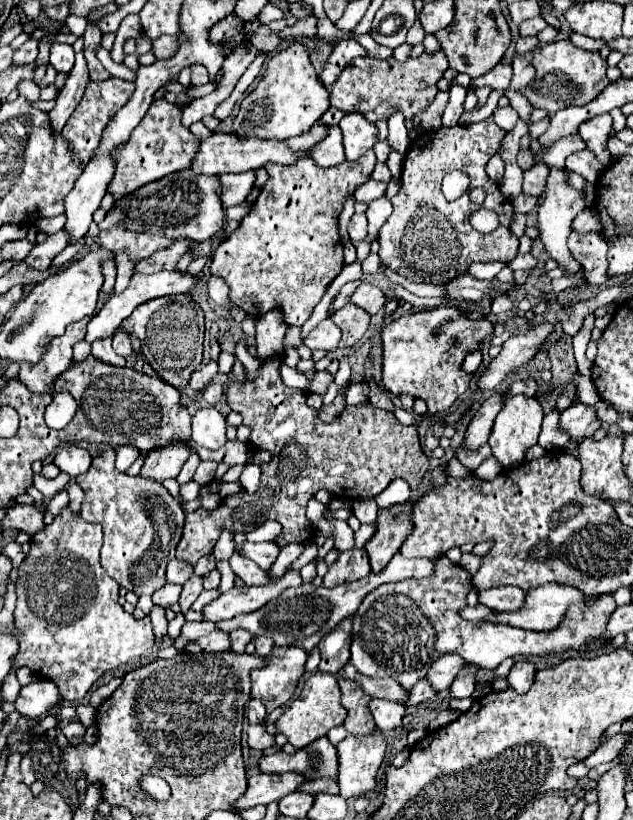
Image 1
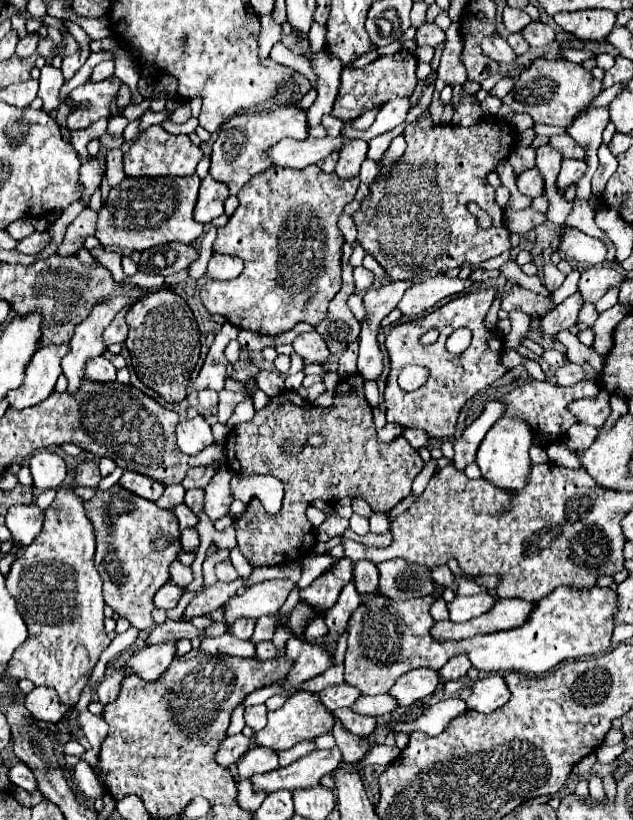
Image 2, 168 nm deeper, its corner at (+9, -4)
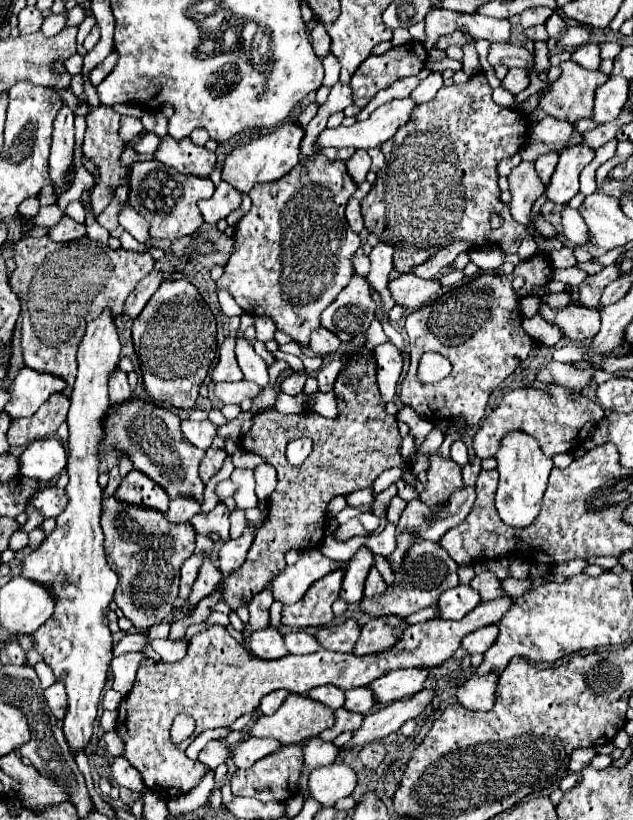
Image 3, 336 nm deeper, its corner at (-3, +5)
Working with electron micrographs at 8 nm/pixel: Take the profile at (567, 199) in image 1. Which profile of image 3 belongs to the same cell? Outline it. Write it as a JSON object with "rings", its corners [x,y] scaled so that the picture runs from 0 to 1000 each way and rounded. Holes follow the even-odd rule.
{"rings":[[[861,141],[855,149],[848,149],[839,156],[839,168],[855,171],[861,176],[874,176],[874,173],[896,173],[902,168],[905,154],[893,146],[880,146],[874,141]]]}

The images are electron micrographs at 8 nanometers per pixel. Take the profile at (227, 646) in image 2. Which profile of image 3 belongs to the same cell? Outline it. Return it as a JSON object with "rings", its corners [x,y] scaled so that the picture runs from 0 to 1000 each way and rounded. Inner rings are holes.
{"rings":[[[428,763],[393,776],[393,793],[412,805],[434,805],[457,798],[457,793],[450,793],[447,776]]]}

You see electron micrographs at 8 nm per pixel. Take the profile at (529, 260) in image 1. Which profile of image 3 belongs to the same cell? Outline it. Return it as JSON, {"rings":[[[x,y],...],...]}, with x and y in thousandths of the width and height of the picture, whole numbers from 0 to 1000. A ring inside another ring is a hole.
{"rings":[[[912,326],[894,328],[875,327],[874,329],[874,341],[889,344],[905,351],[913,350],[927,337],[929,334],[924,330]]]}

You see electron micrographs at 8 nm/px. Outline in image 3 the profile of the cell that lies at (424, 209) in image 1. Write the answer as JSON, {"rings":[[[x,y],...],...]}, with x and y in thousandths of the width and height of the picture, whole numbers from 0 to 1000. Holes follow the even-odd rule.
{"rings":[[[763,90],[744,93],[738,102],[700,105],[700,107],[687,115],[684,122],[678,122],[678,124],[671,124],[671,127],[665,127],[665,129],[656,132],[652,144],[649,144],[649,149],[646,149],[643,154],[630,156],[627,163],[624,163],[621,168],[615,168],[615,173],[605,173],[605,176],[602,176],[602,185],[608,188],[608,195],[611,195],[611,198],[608,198],[608,202],[596,210],[596,222],[589,224],[586,234],[570,244],[570,259],[573,259],[577,278],[586,280],[586,283],[592,283],[592,285],[602,290],[602,295],[624,300],[624,315],[621,315],[621,317],[624,317],[624,327],[627,327],[630,332],[649,332],[656,324],[668,322],[668,320],[678,317],[684,310],[690,310],[690,305],[697,305],[697,300],[709,300],[709,295],[719,295],[719,293],[741,293],[747,300],[776,300],[776,298],[807,298],[807,295],[820,295],[820,293],[826,293],[826,290],[836,288],[833,276],[814,271],[814,268],[807,266],[807,261],[804,261],[804,251],[791,246],[791,241],[788,241],[788,239],[791,239],[791,232],[788,232],[788,227],[785,227],[785,210],[782,210],[782,202],[785,202],[785,198],[788,198],[791,193],[801,193],[801,190],[817,188],[820,180],[833,173],[833,166],[836,166],[833,144],[829,144],[826,139],[820,139],[817,134],[795,132],[795,129],[782,127],[779,120],[776,120],[776,112],[779,112],[779,110],[776,110],[776,105],[769,102],[769,95],[766,95]],[[776,261],[788,261],[788,263],[795,266],[795,273],[791,273],[788,280],[779,280],[779,278],[776,278],[776,273],[773,273]]]}

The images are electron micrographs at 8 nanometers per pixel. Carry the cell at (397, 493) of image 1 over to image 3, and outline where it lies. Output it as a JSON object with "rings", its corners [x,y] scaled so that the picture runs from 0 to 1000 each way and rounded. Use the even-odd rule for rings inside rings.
{"rings":[[[611,637],[608,646],[599,651],[589,651],[586,659],[580,659],[580,666],[602,678],[615,678],[615,673],[621,673],[624,668],[624,641],[618,637]]]}

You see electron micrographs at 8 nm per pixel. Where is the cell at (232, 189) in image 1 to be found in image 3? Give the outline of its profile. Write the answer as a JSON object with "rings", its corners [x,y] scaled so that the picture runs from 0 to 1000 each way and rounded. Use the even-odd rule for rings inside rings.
{"rings":[[[349,222],[330,244],[314,246],[314,256],[327,273],[343,273],[349,266],[359,266],[368,256],[374,256],[378,249],[381,237],[374,237],[374,232],[368,232],[359,222]]]}

